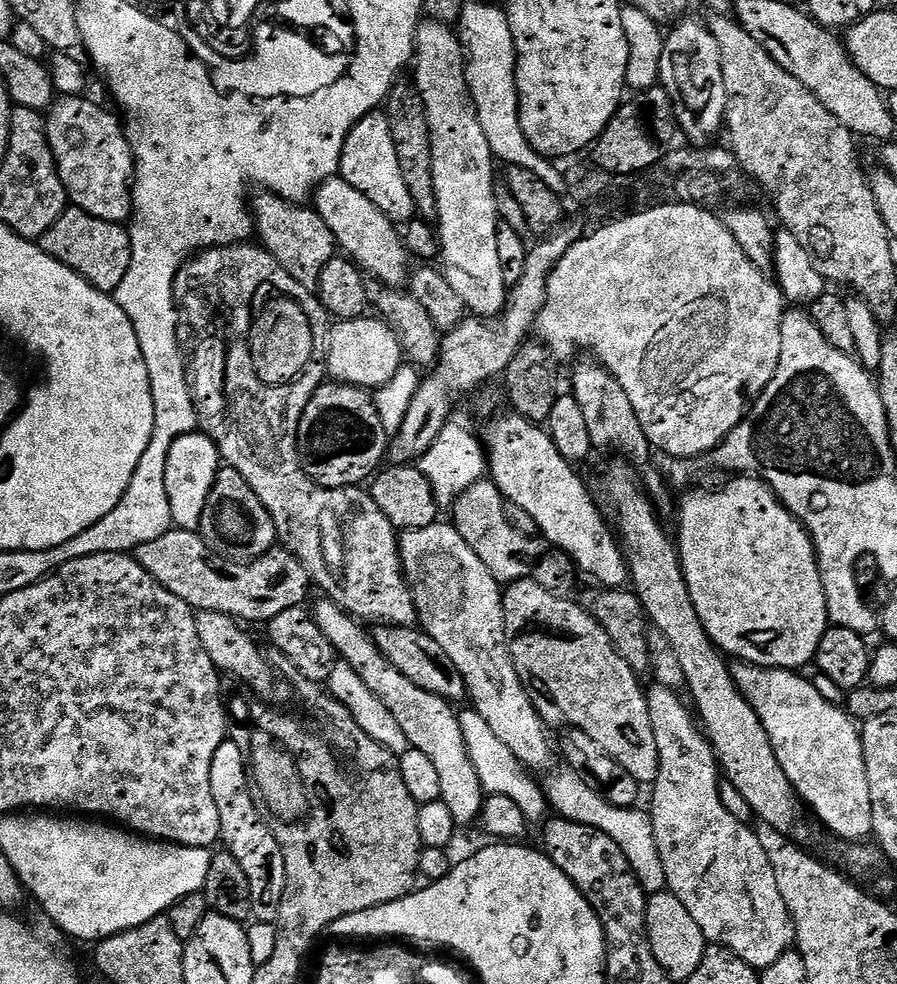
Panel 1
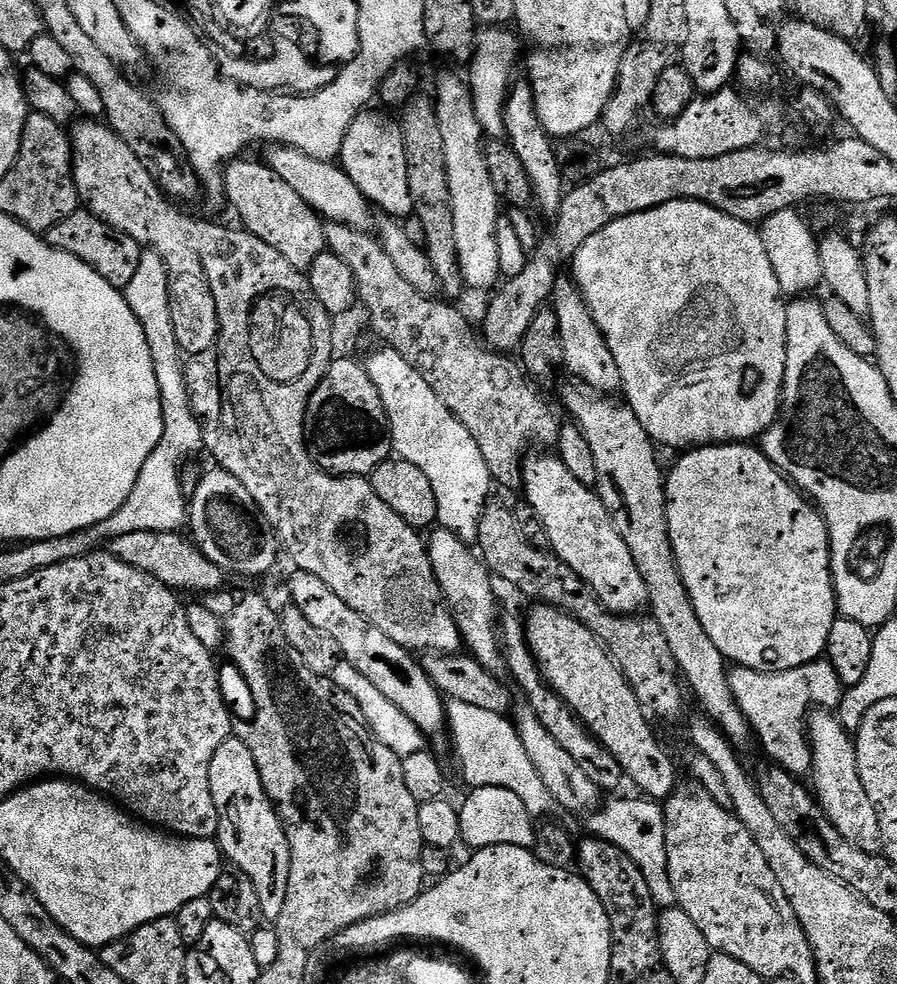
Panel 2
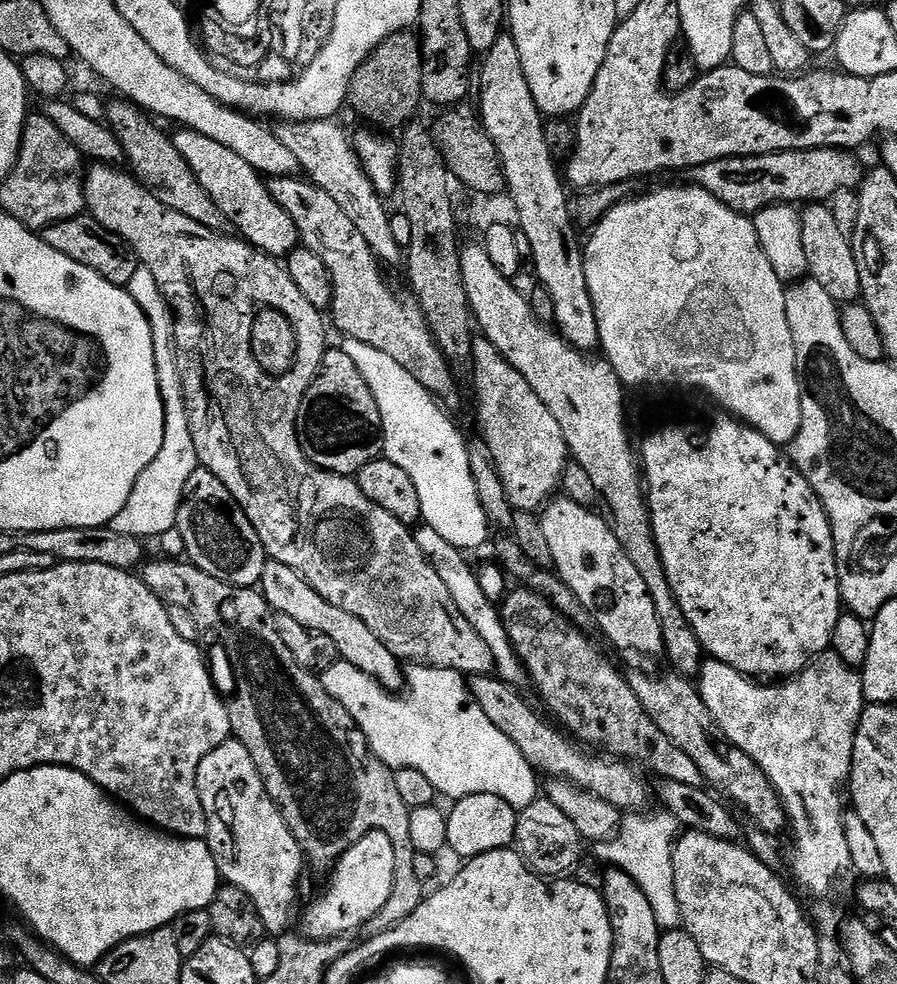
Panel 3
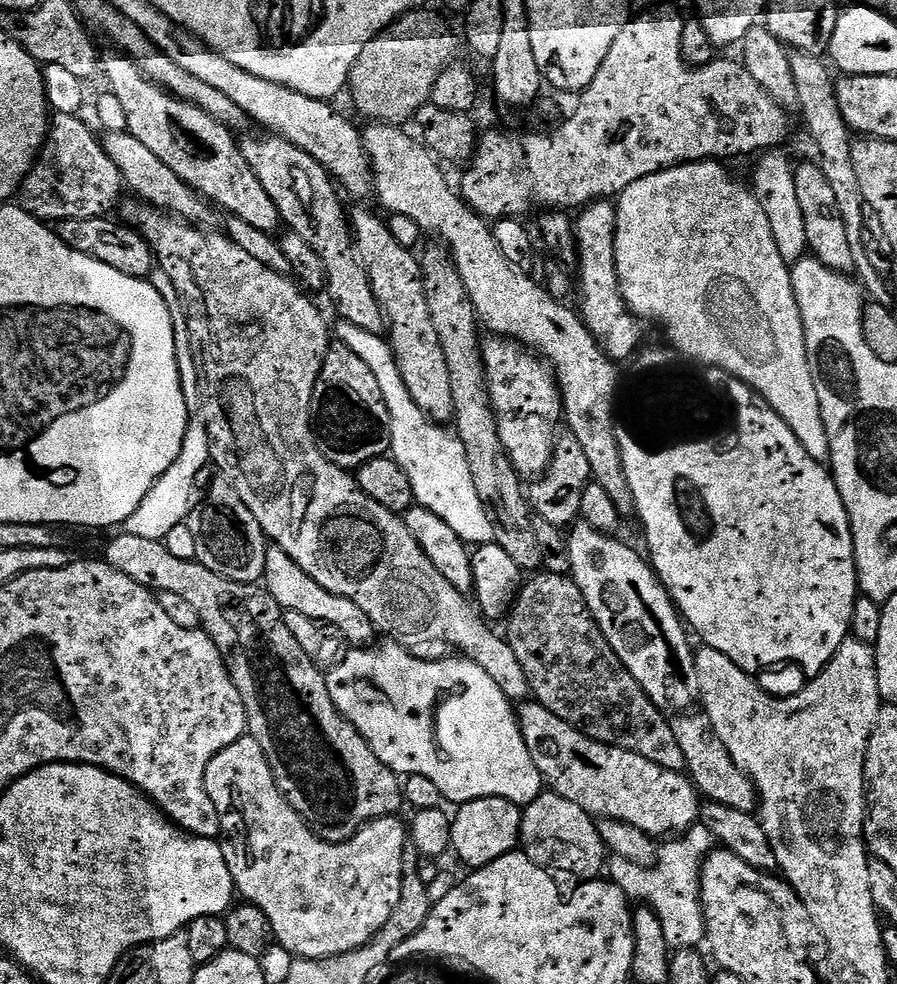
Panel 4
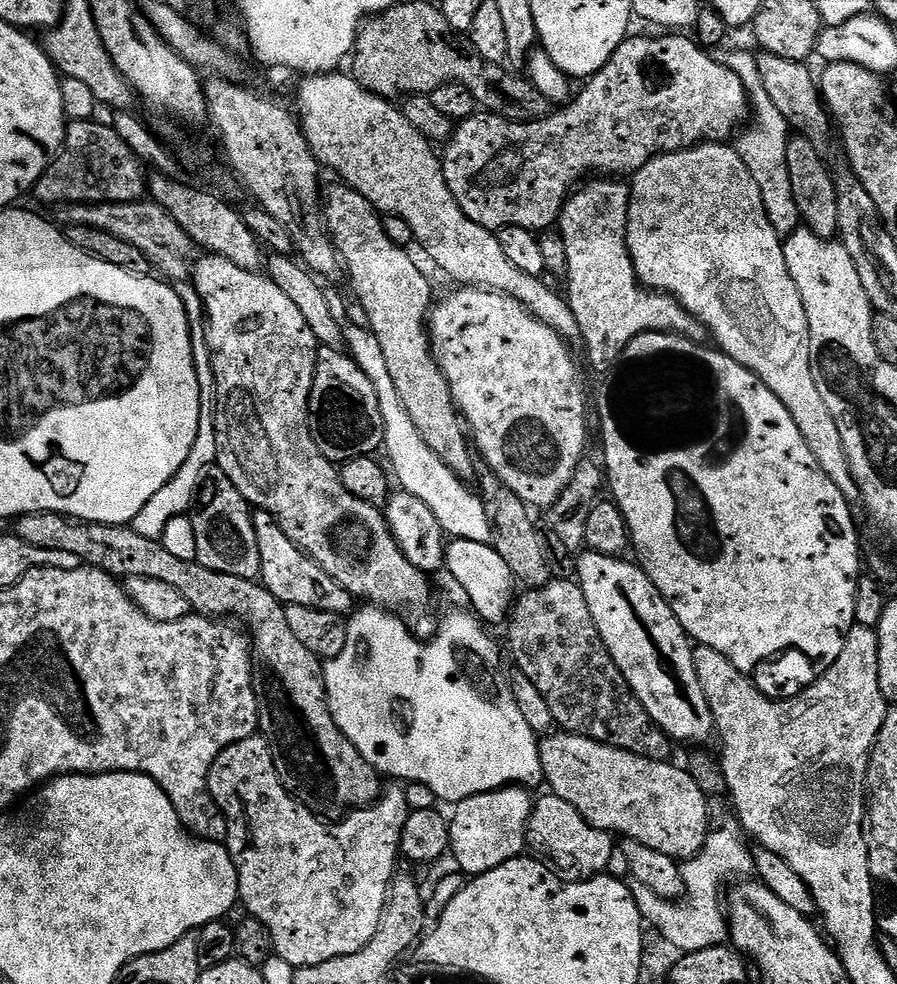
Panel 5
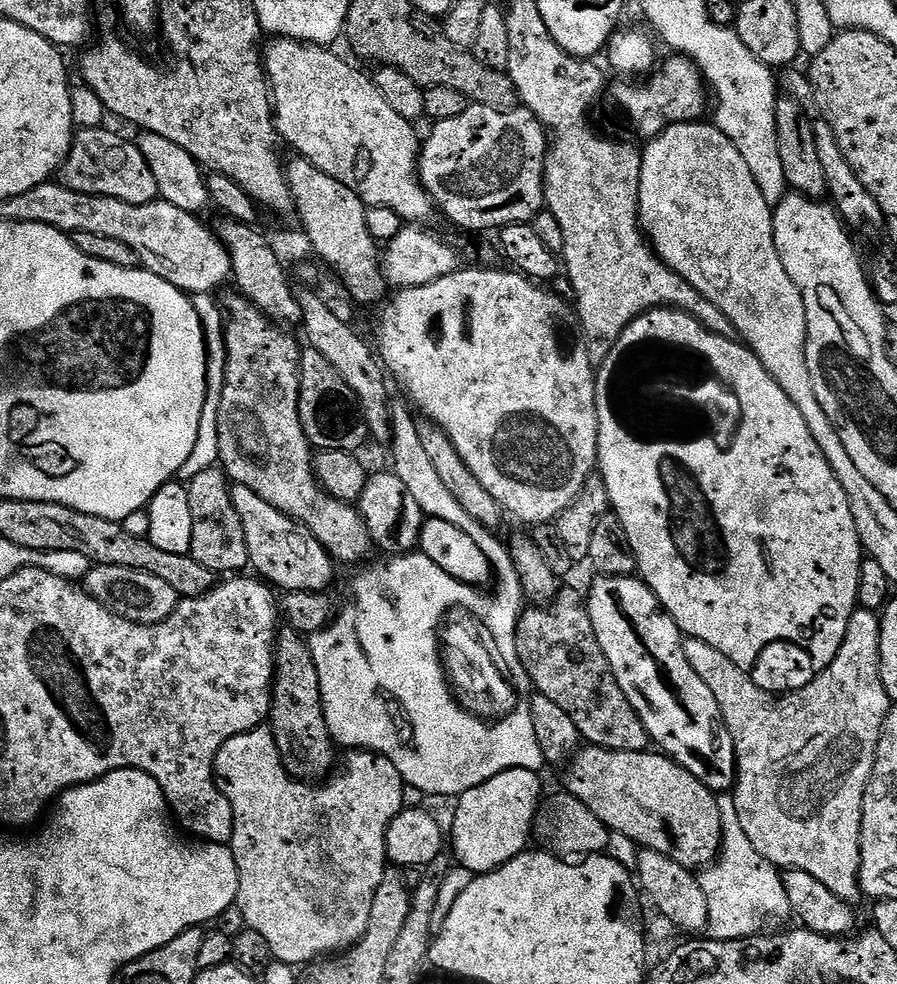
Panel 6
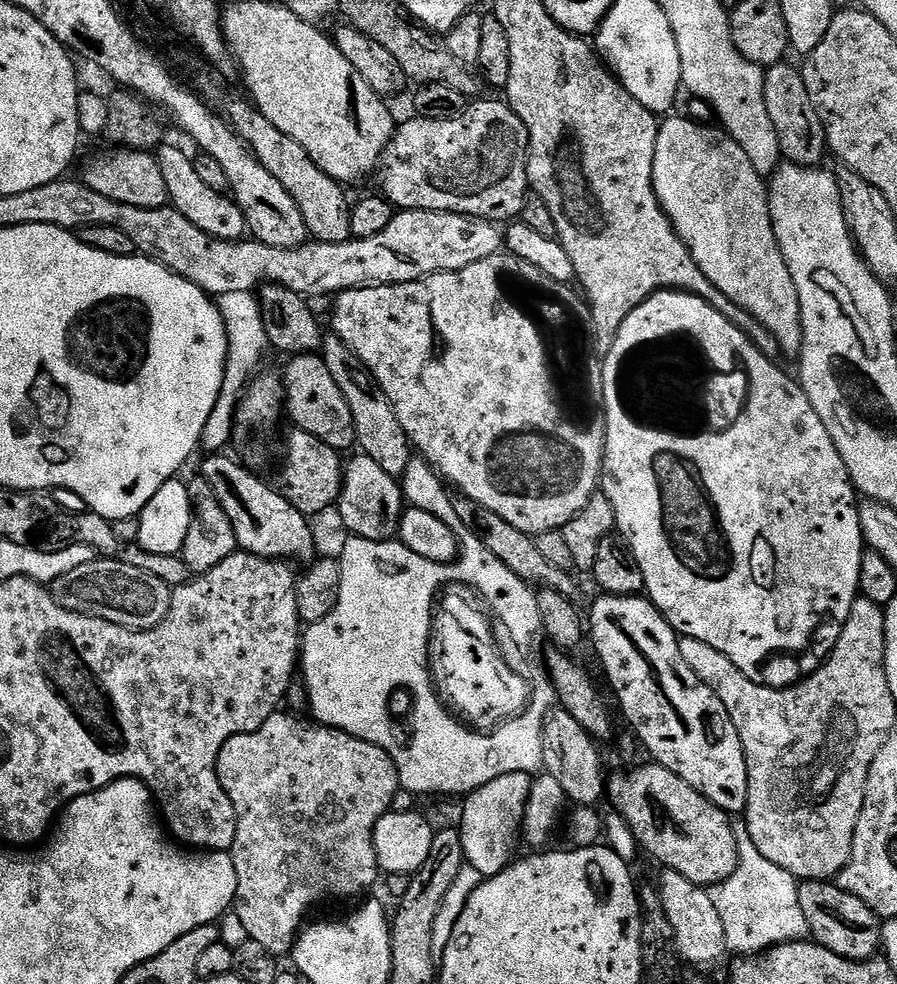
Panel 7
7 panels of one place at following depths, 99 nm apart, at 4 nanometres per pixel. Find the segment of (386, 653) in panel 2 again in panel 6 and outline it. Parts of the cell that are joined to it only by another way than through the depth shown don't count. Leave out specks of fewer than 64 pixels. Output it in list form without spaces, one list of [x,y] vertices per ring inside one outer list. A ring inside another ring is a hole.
[[[232,484],[232,501],[238,518],[242,518],[242,531],[246,534],[246,550],[249,565],[257,577],[263,578],[277,589],[289,592],[328,592],[332,584],[332,555],[325,550],[322,542],[312,537],[305,524],[282,514],[266,498],[258,498],[250,486]]]

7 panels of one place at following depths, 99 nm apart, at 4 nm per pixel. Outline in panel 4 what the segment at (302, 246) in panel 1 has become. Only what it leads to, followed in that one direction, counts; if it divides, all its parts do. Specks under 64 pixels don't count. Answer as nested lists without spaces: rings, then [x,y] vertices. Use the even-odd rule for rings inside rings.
[[[119,50],[111,51],[103,53],[102,76],[108,79],[107,91],[118,98],[122,111],[126,113],[127,131],[217,209],[225,208],[223,211],[227,215],[242,218],[242,222],[250,222],[250,226],[257,230],[279,233],[282,221],[278,206],[274,206],[270,194],[262,190],[262,182],[254,178],[254,170],[241,154],[238,140],[232,137],[235,136],[233,129],[210,118],[210,114],[203,112],[198,105],[180,100],[160,88],[148,79],[131,56]]]

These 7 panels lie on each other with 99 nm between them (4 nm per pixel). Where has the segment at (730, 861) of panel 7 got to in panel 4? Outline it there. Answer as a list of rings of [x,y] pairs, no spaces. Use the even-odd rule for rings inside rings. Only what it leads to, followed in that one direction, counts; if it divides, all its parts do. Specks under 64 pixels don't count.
[[[537,702],[521,703],[518,708],[518,719],[520,733],[526,742],[526,750],[530,750],[530,758],[534,758],[534,766],[538,766],[540,777],[545,785],[562,798],[580,806],[591,817],[600,820],[617,820],[626,822],[630,826],[638,826],[638,830],[653,838],[675,837],[677,834],[687,832],[699,821],[702,800],[695,784],[684,772],[663,769],[657,763],[642,758],[641,754],[595,741],[594,738],[588,737],[582,730],[564,722],[562,718],[558,718]]]

